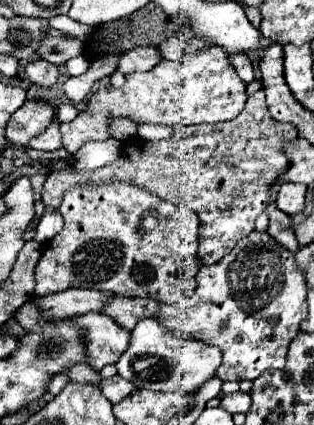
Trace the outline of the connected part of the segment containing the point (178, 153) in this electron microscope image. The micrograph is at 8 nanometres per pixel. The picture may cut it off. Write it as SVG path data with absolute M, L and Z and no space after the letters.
M259 90L247 100L241 114L229 122L175 126L175 134L169 140L159 142L125 142L121 156L113 164L95 172L51 172L45 180L41 198L45 208L59 208L63 194L75 184L91 184L93 180L127 180L133 186L145 186L147 192L175 206L189 208L199 216L197 254L201 264L215 264L231 252L239 238L253 232L255 218L271 200L269 186L289 168L281 144L293 138L297 138L297 130L291 124L271 118L265 104L265 92Z

